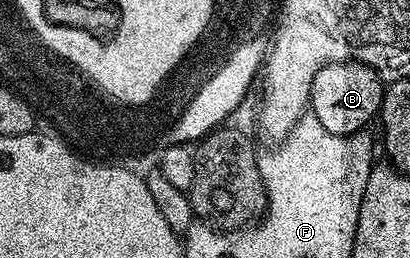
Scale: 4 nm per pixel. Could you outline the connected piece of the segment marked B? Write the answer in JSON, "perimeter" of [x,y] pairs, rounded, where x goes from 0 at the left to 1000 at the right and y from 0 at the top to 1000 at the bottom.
{"perimeter":[[[817,240],[783,256],[778,279],[768,279],[754,426],[802,512],[841,531],[888,508],[898,473],[927,446],[937,380],[939,333],[920,275],[888,256],[883,240]]]}

